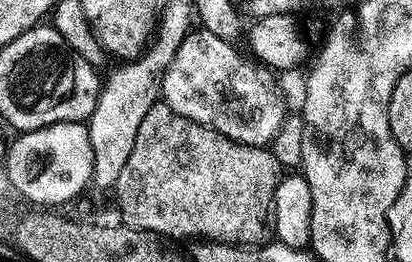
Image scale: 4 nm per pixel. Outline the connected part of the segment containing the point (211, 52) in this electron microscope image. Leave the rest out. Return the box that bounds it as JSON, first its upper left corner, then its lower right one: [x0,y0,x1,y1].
[160,29,286,147]

